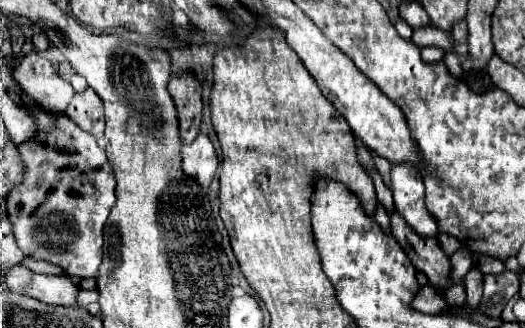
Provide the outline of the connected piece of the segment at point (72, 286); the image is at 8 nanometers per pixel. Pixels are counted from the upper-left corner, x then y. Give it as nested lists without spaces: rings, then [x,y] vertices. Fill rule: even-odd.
[[[37,274],[33,282],[27,286],[29,296],[53,306],[77,306],[79,292],[81,292],[79,284],[69,276]]]

